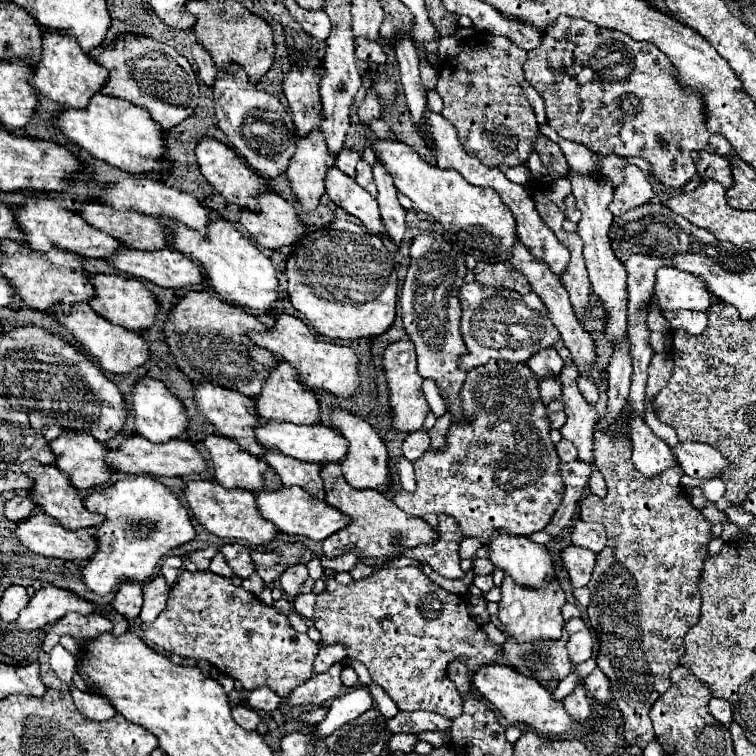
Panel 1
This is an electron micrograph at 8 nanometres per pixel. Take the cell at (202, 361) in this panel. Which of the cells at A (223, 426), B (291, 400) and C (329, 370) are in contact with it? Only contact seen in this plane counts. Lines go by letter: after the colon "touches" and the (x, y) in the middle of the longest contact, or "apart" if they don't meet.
A: touches (225, 387)
B: touches (266, 378)
C: touches (259, 344)

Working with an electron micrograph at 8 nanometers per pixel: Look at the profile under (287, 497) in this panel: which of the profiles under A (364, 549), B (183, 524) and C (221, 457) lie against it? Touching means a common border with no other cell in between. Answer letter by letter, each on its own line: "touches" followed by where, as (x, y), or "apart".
A: touches (343, 513)
B: apart
C: touches (269, 490)

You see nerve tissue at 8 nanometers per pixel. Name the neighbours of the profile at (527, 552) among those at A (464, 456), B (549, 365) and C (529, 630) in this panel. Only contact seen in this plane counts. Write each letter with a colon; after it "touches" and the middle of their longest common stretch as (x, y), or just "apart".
A: touches (508, 532)
B: apart
C: touches (528, 585)

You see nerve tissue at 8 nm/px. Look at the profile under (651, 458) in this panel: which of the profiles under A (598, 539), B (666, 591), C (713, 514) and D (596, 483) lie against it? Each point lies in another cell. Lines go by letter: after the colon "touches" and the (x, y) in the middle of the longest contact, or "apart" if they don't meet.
A: apart
B: touches (641, 472)
C: apart
D: apart

